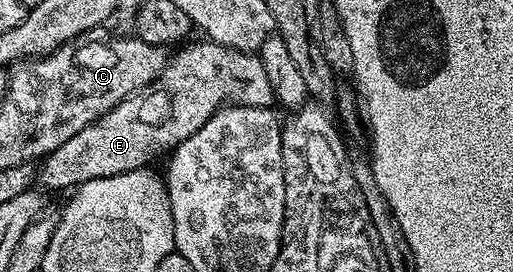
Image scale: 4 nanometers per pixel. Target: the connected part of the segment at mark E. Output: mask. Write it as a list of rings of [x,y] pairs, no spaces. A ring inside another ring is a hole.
[[[201,39],[197,45],[185,44],[146,87],[131,93],[106,115],[82,127],[38,165],[38,181],[48,189],[75,190],[90,179],[106,179],[126,171],[145,168],[155,153],[171,151],[181,145],[206,119],[225,105],[267,106],[273,100],[266,71],[256,53],[227,49],[216,41]]]

